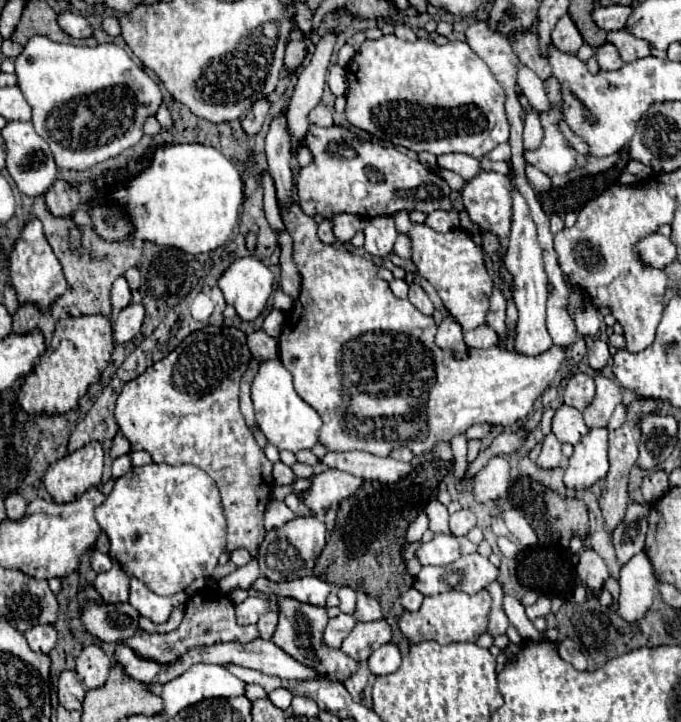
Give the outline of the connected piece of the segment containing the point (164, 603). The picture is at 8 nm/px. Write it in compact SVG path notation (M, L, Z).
M138 578L130 580L130 604L132 608L138 610L140 616L150 618L156 624L162 624L168 620L170 610L174 606L182 606L186 602L186 594L174 594L174 596L158 596L152 590L148 590L144 586L144 582L140 582Z

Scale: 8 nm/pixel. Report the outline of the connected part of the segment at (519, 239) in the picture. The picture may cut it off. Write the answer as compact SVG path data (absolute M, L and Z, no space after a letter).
M514 190L514 216L512 216L512 232L510 232L510 244L508 252L504 256L504 264L508 272L514 278L514 302L518 308L518 324L516 324L516 336L514 336L514 352L522 356L540 356L552 348L552 338L546 328L546 298L548 298L548 278L544 272L544 260L542 260L542 248L538 244L536 224L532 222L532 216L528 212L526 200Z

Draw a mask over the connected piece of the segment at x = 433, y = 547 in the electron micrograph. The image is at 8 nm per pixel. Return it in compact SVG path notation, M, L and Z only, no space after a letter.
M440 534L426 544L420 544L418 558L422 566L444 566L460 558L460 548L452 536Z

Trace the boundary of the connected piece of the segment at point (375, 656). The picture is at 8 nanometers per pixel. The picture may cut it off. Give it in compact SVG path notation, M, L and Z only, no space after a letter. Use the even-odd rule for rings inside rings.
M384 644L380 646L380 650L372 652L372 656L368 658L370 670L380 676L380 674L392 674L400 668L400 650L396 644Z

